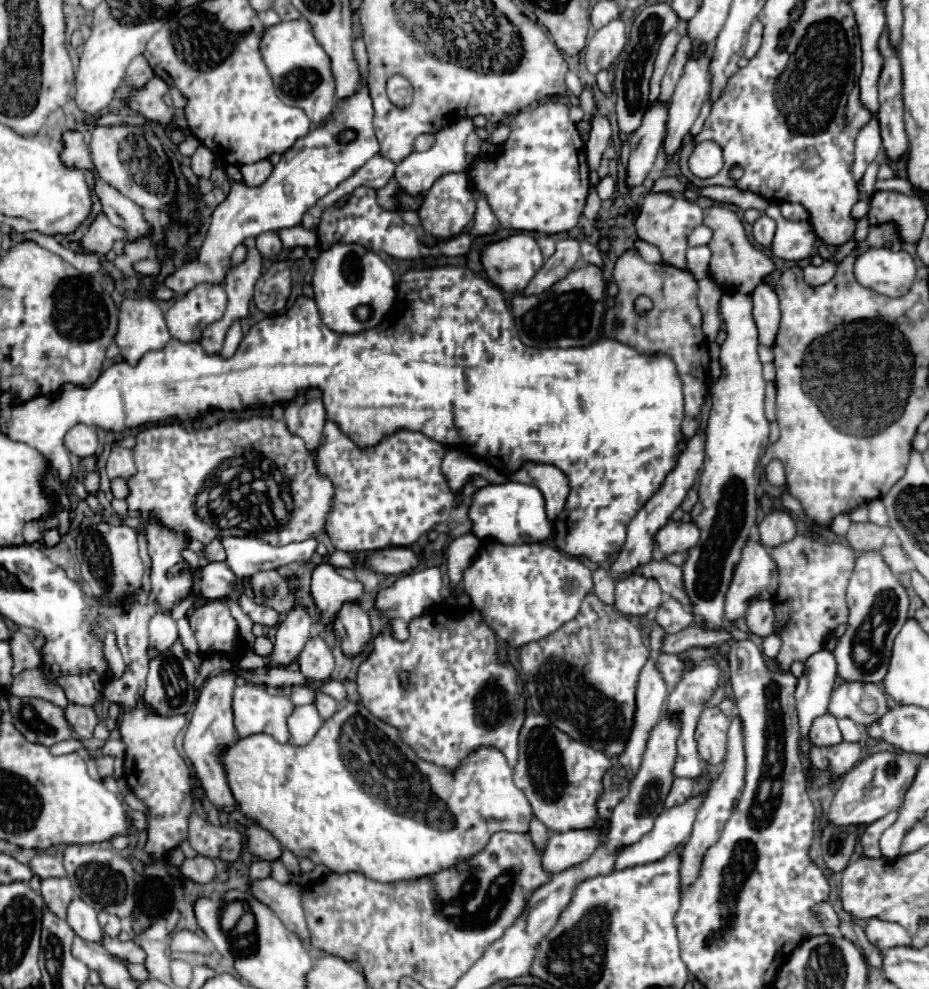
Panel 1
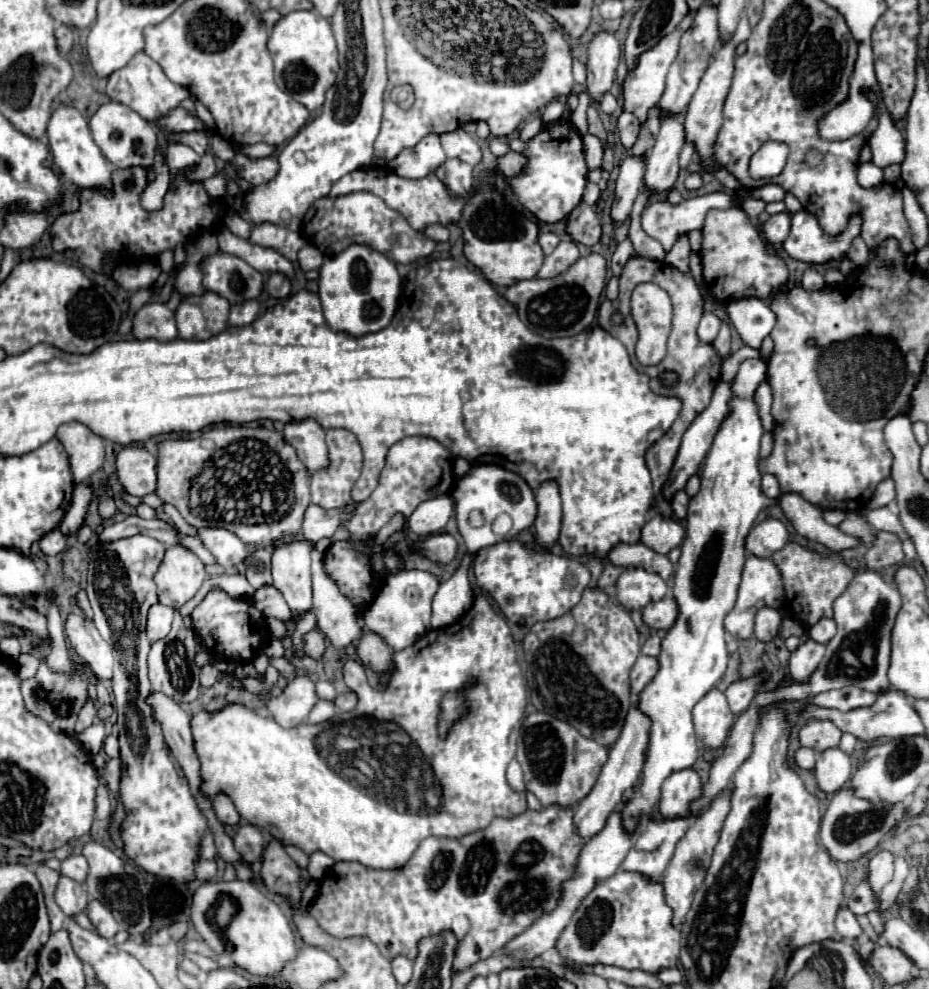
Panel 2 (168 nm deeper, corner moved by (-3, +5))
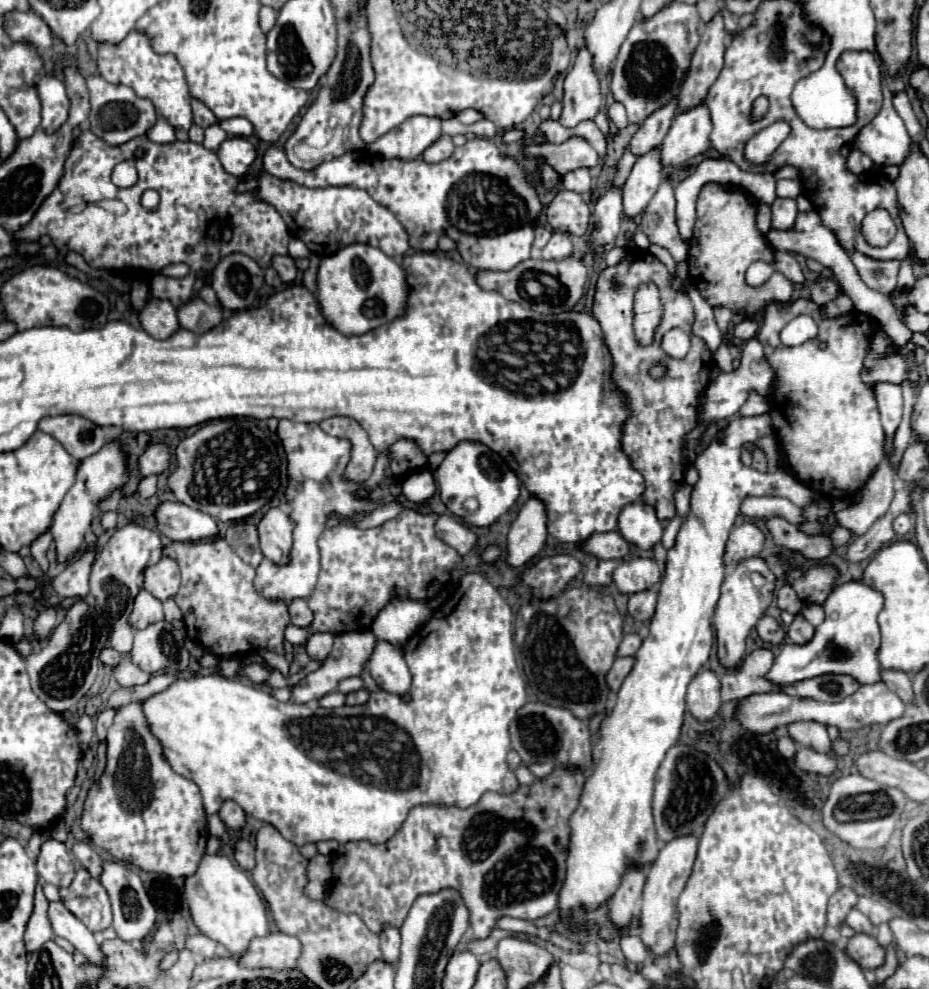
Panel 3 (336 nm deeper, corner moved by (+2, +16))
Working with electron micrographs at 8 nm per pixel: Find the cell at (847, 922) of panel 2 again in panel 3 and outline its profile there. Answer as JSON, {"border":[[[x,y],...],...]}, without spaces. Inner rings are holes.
{"border":[[[852,910],[848,916],[846,916],[846,924],[852,926],[856,932],[864,932],[864,934],[872,934],[872,928],[874,924],[870,922],[868,916],[864,916],[860,910]]]}

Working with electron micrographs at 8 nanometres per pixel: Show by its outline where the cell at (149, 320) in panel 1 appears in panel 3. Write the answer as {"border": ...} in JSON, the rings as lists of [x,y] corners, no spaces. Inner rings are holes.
{"border":[[[156,298],[150,300],[140,312],[140,324],[156,340],[166,340],[180,328],[176,308],[168,300],[156,300]]]}

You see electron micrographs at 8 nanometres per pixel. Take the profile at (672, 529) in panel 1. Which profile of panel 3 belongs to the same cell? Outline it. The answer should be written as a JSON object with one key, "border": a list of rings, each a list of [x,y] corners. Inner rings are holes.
{"border":[[[638,500],[622,508],[622,516],[618,516],[618,532],[636,548],[652,550],[662,538],[662,522],[656,518],[652,506]]]}

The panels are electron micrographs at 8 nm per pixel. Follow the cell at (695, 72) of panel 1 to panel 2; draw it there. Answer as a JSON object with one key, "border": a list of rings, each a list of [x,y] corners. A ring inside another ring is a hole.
{"border":[[[667,113],[661,121],[661,133],[647,155],[645,169],[645,185],[653,191],[671,189],[679,175],[679,153],[687,141],[683,119],[681,113]]]}

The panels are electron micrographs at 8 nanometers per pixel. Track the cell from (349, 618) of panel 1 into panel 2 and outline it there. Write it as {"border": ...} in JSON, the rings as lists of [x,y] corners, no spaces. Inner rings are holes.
{"border":[[[363,631],[361,633],[361,637],[355,641],[355,651],[357,651],[357,657],[361,659],[361,663],[371,667],[377,673],[387,671],[393,665],[391,649],[373,631]]]}

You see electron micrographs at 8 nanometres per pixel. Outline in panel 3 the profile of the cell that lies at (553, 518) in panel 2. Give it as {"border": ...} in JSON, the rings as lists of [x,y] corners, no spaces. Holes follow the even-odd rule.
{"border":[[[530,496],[508,532],[506,564],[514,568],[526,566],[544,548],[546,534],[546,508],[538,498]]]}

